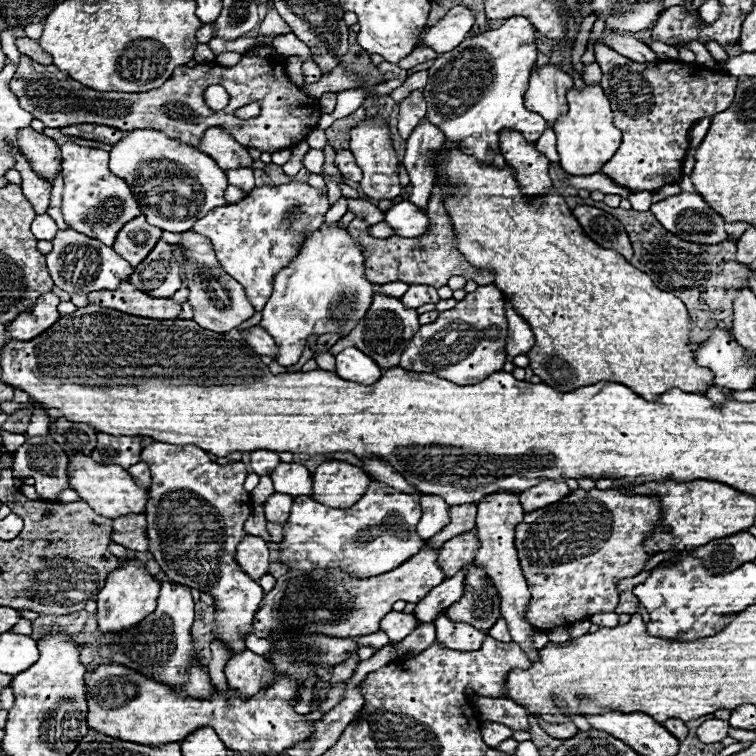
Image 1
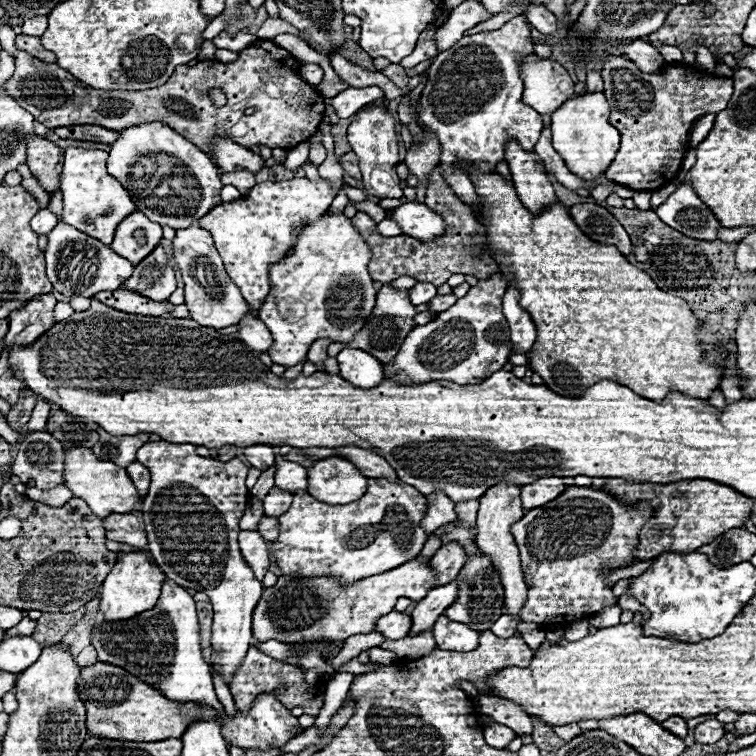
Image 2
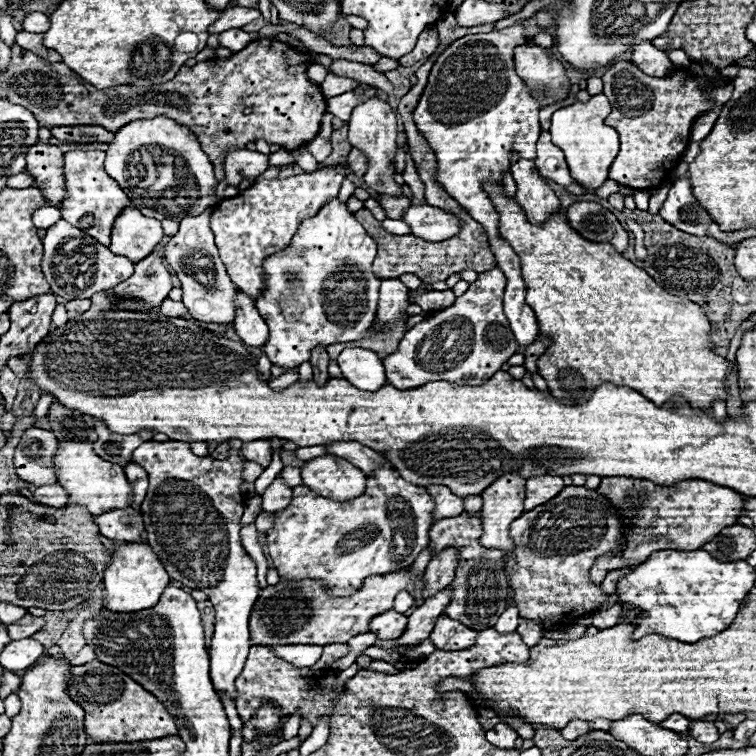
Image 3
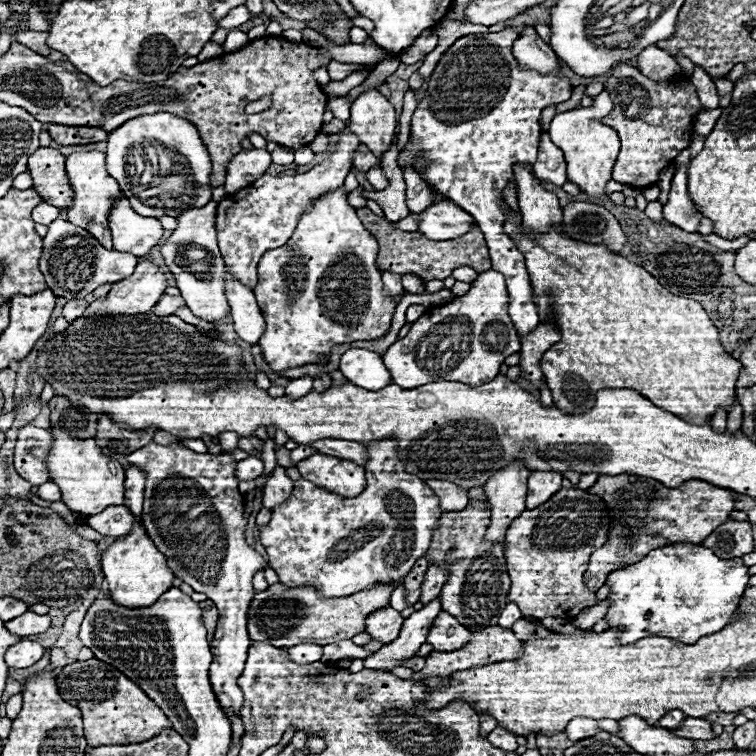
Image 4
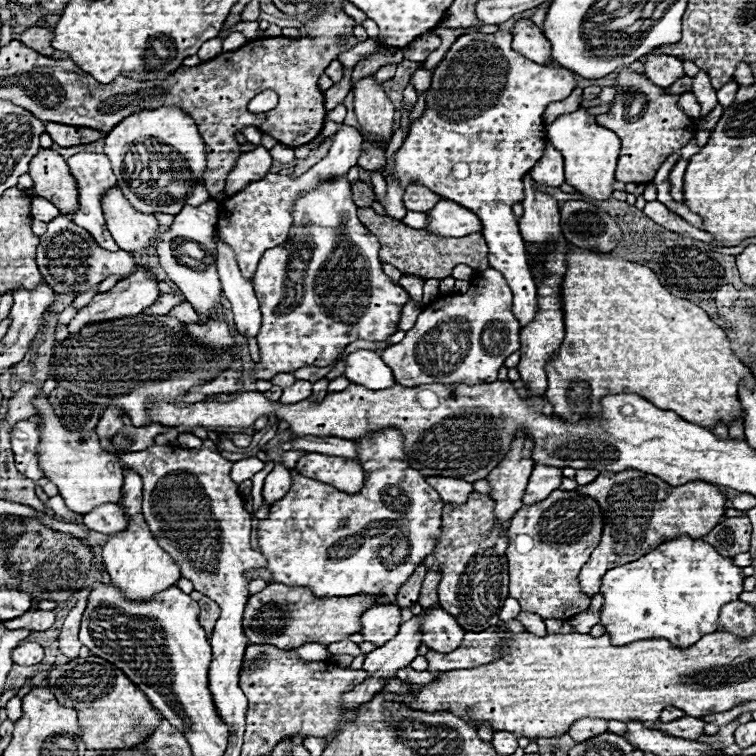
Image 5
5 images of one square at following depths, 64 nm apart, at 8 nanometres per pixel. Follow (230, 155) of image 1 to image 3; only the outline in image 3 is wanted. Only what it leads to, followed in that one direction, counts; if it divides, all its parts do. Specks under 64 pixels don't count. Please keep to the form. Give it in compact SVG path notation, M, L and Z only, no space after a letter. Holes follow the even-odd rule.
M236 148L226 152L224 156L224 172L230 186L238 186L238 182L244 178L256 178L266 168L268 168L268 156L254 150Z

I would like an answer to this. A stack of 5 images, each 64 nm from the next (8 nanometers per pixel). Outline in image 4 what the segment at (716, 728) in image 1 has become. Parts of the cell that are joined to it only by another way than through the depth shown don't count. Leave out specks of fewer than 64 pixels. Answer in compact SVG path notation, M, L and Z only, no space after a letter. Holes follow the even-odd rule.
M686 718L684 724L676 730L676 736L692 738L692 740L712 740L716 734L712 730L712 724L704 718Z

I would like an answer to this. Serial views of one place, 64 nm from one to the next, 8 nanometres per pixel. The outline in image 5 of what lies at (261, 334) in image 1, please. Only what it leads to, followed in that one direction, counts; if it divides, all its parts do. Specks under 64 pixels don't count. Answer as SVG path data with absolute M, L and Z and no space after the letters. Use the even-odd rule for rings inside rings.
M216 236L216 248L218 248L218 262L216 262L218 274L220 274L224 296L232 304L236 330L244 338L256 338L262 326L262 314L252 290L252 282L240 276L240 270L236 266L236 260L232 258L234 254L230 246L220 242L218 236Z

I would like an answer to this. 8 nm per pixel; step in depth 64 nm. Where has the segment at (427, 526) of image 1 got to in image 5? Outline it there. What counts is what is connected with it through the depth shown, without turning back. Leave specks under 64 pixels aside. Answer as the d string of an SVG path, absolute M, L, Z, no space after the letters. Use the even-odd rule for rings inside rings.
M430 476L428 484L440 494L444 504L464 504L472 492L472 484L464 480L450 480L450 478L438 478Z

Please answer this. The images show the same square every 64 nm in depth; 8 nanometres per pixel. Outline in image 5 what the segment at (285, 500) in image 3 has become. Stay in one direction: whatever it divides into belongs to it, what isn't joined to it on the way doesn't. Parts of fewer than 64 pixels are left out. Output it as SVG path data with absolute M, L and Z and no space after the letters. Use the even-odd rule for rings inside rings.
M276 464L274 470L266 476L266 482L264 482L264 490L262 490L262 496L264 496L264 504L274 504L276 500L284 498L288 494L292 486L292 478L290 478L290 470L284 468L282 464Z

